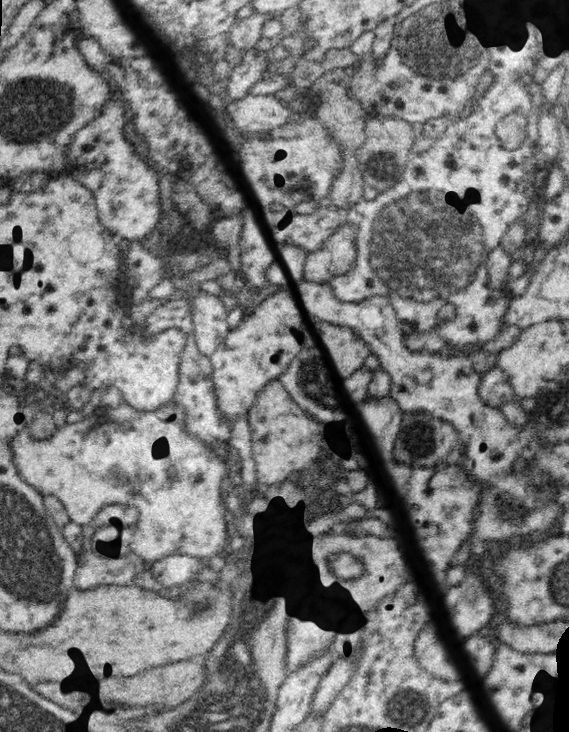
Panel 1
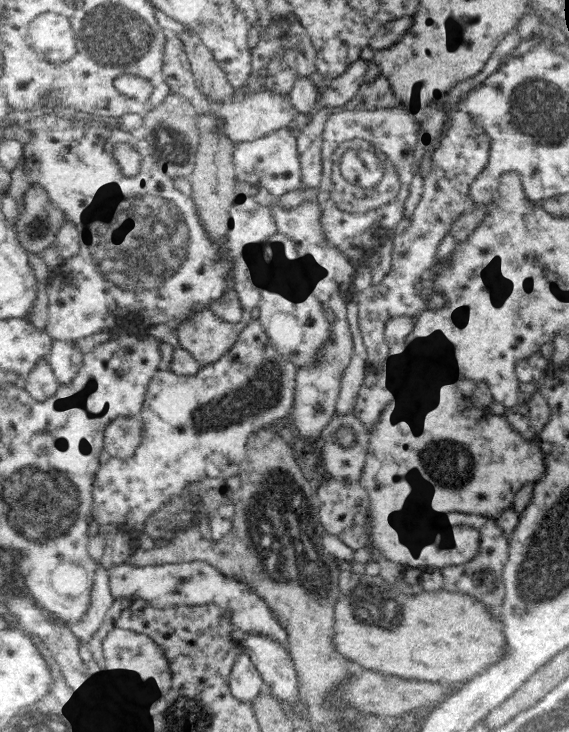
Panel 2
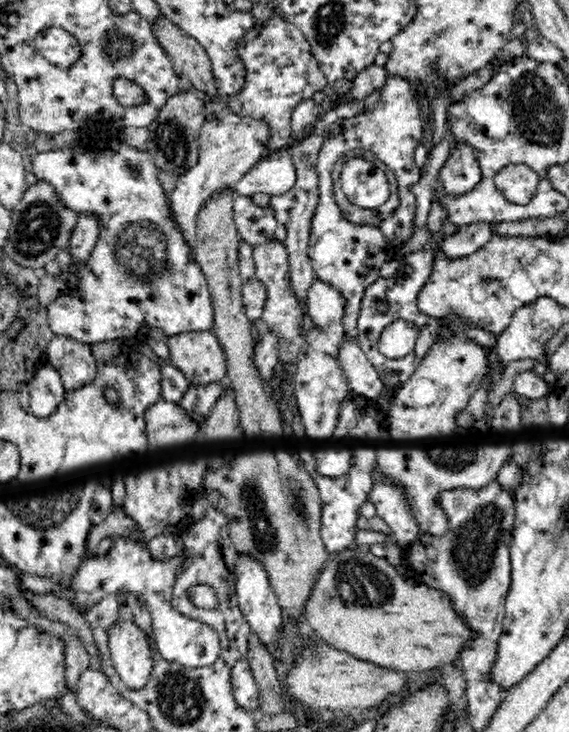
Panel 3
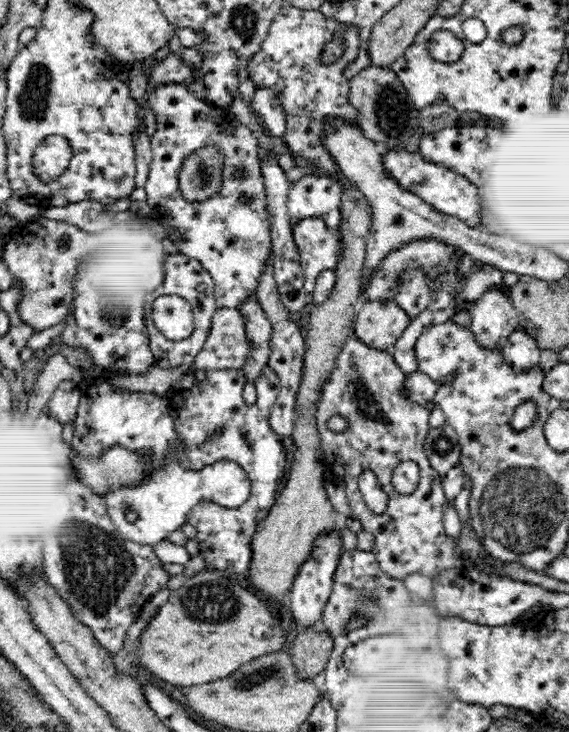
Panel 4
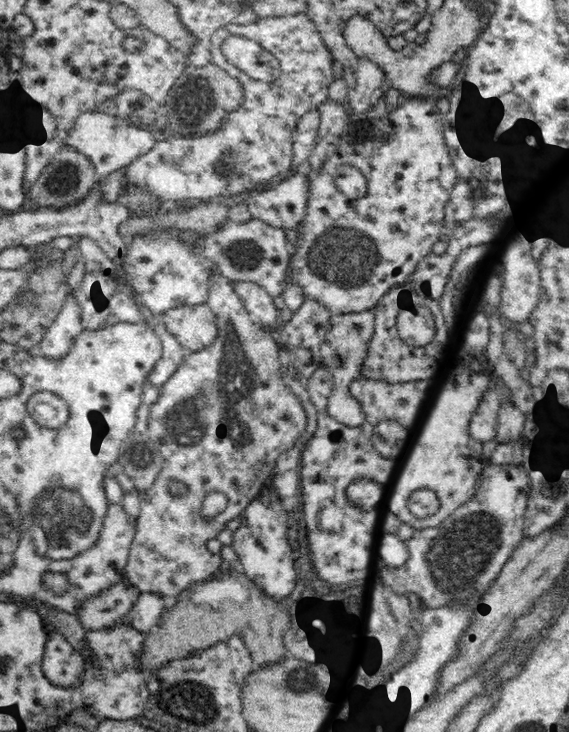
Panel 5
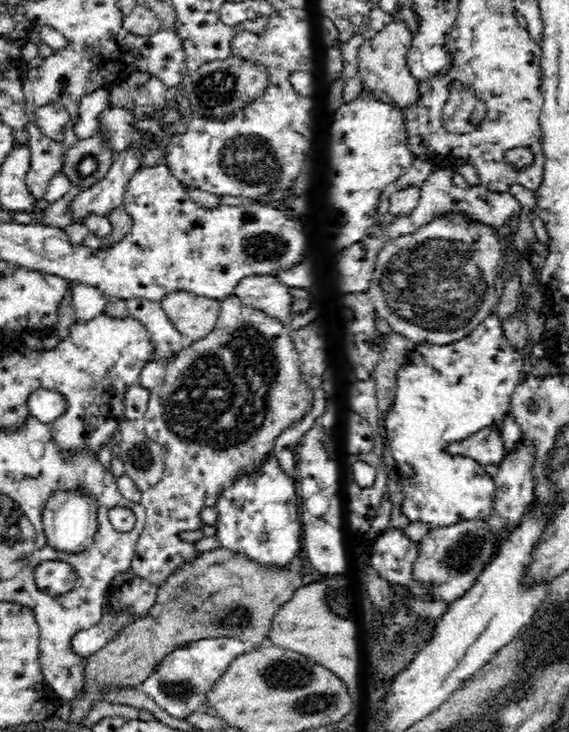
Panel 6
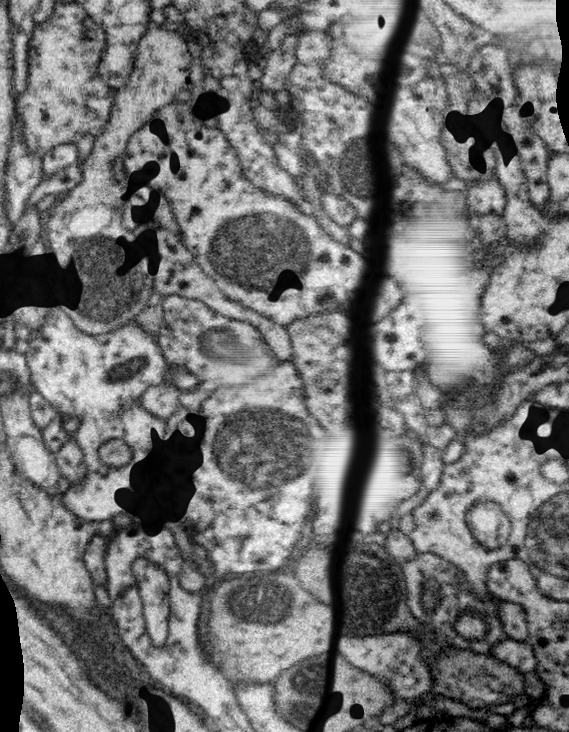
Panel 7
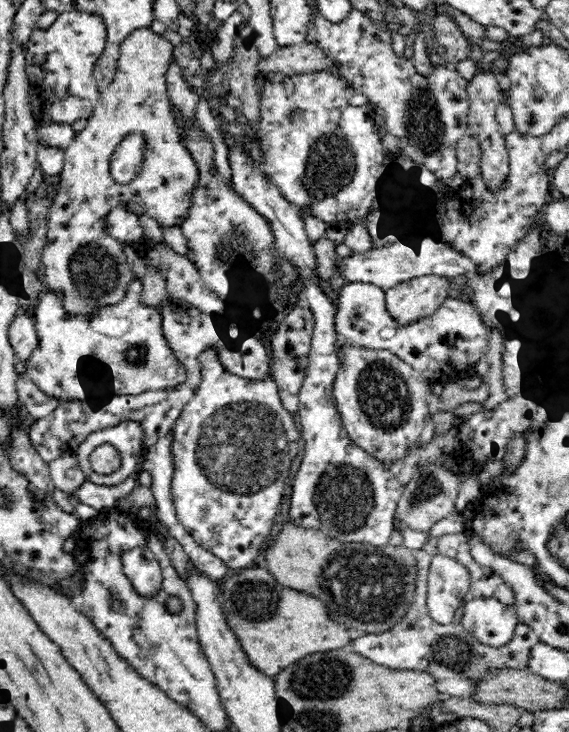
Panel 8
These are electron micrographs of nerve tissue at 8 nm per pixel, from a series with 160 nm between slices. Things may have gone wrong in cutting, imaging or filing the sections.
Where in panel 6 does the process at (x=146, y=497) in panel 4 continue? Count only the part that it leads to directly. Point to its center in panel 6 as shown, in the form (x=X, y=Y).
(x=452, y=390)

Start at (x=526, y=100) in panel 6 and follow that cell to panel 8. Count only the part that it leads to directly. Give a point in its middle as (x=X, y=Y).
(x=59, y=62)

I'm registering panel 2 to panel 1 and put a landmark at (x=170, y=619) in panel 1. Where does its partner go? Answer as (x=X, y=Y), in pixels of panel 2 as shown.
(x=409, y=625)

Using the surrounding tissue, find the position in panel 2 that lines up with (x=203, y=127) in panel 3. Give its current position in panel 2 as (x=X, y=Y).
(x=202, y=114)

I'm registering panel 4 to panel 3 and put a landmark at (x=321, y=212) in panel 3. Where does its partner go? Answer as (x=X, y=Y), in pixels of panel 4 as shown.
(x=249, y=198)

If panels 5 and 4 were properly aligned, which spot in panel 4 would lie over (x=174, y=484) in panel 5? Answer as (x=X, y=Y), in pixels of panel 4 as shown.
(x=410, y=477)

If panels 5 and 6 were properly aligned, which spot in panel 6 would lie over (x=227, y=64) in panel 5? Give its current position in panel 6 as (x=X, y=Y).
(x=237, y=59)

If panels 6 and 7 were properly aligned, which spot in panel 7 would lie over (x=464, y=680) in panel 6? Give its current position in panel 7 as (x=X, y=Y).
(x=104, y=682)

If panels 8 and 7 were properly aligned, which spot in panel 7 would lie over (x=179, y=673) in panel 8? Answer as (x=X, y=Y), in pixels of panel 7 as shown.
(x=191, y=675)

